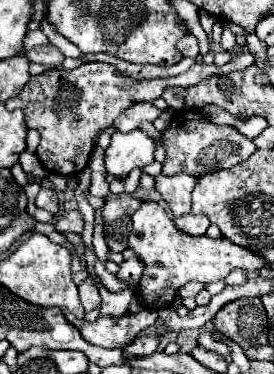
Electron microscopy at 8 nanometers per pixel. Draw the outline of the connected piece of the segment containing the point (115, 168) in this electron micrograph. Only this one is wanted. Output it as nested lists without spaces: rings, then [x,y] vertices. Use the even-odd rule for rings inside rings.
[[[133,130],[129,134],[115,132],[111,136],[111,144],[105,148],[105,168],[113,176],[127,176],[133,168],[143,168],[153,162],[153,152],[155,152],[155,142],[151,136],[143,134],[141,130]]]

